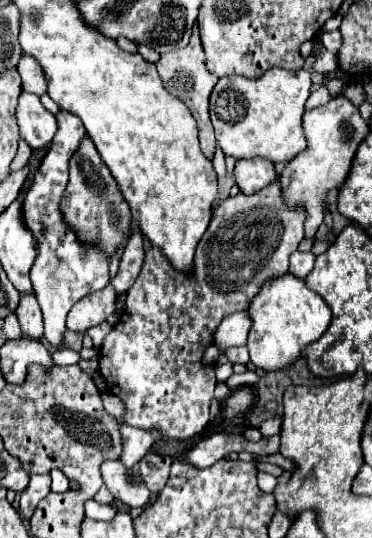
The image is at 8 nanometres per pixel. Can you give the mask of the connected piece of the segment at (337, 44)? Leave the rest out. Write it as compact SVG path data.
M339 31L323 33L323 35L321 35L321 41L323 41L323 45L327 47L327 51L331 51L331 53L337 53L337 51L341 49L341 33L339 33Z

